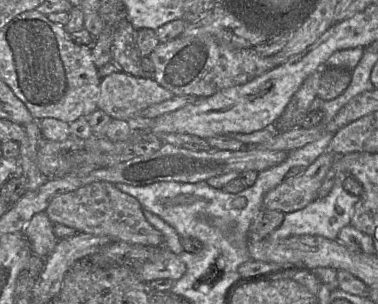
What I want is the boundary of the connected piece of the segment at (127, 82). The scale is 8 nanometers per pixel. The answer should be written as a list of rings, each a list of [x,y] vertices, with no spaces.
[[[118,71],[101,80],[97,107],[112,119],[128,121],[149,106],[173,96],[170,90],[162,87],[153,78],[135,77]]]

